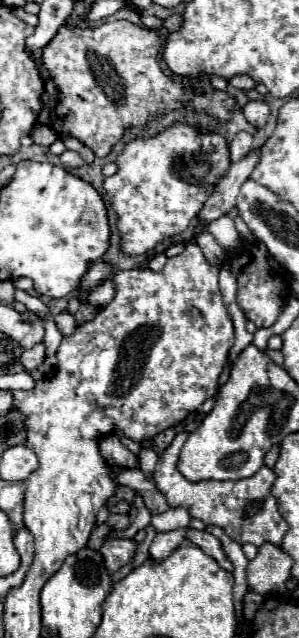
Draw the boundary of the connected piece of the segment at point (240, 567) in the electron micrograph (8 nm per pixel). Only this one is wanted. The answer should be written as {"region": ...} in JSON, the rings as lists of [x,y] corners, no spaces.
{"region":[[[208,526],[206,528],[212,536],[216,536],[222,544],[222,550],[226,554],[226,558],[234,564],[234,584],[236,586],[244,586],[246,584],[246,566],[248,566],[248,560],[242,552],[242,546],[234,540],[230,540],[222,528],[216,528],[216,526]]]}

